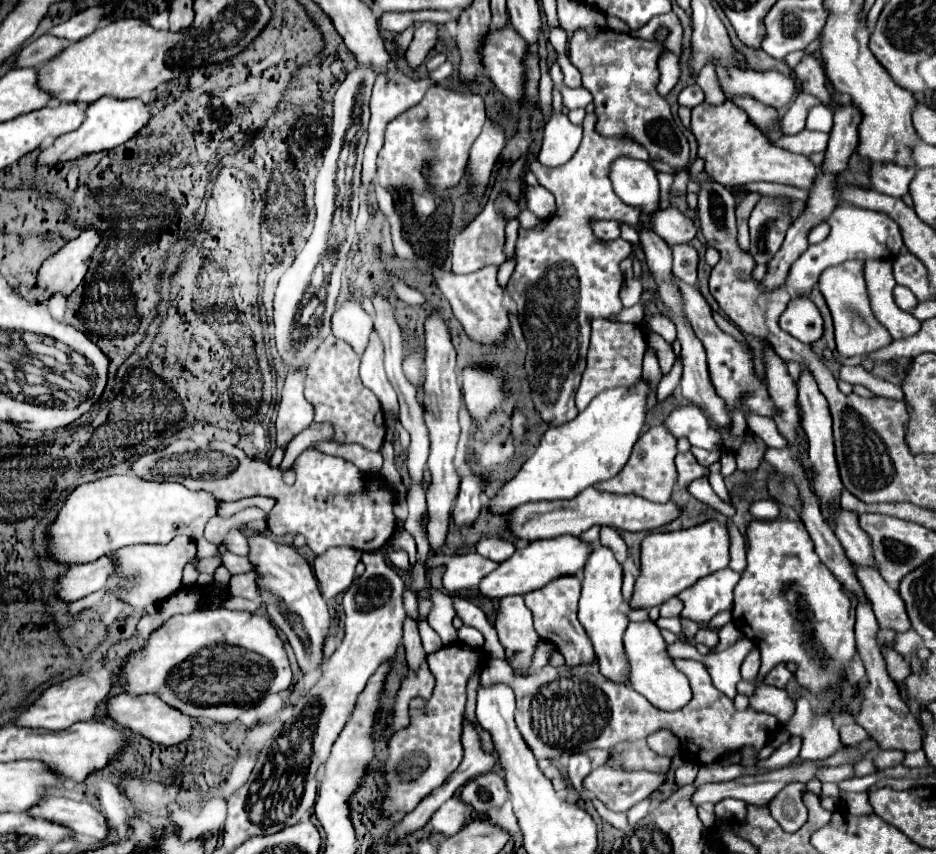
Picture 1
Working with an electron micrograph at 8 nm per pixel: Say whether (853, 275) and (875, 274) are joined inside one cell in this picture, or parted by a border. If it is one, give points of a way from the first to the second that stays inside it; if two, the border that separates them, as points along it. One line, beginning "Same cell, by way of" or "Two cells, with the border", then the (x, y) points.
Two cells, with the border (865, 261), (864, 276), (868, 287), (868, 294), (872, 310), (874, 311), (876, 318), (887, 328), (887, 331), (892, 335), (892, 338), (895, 339)

